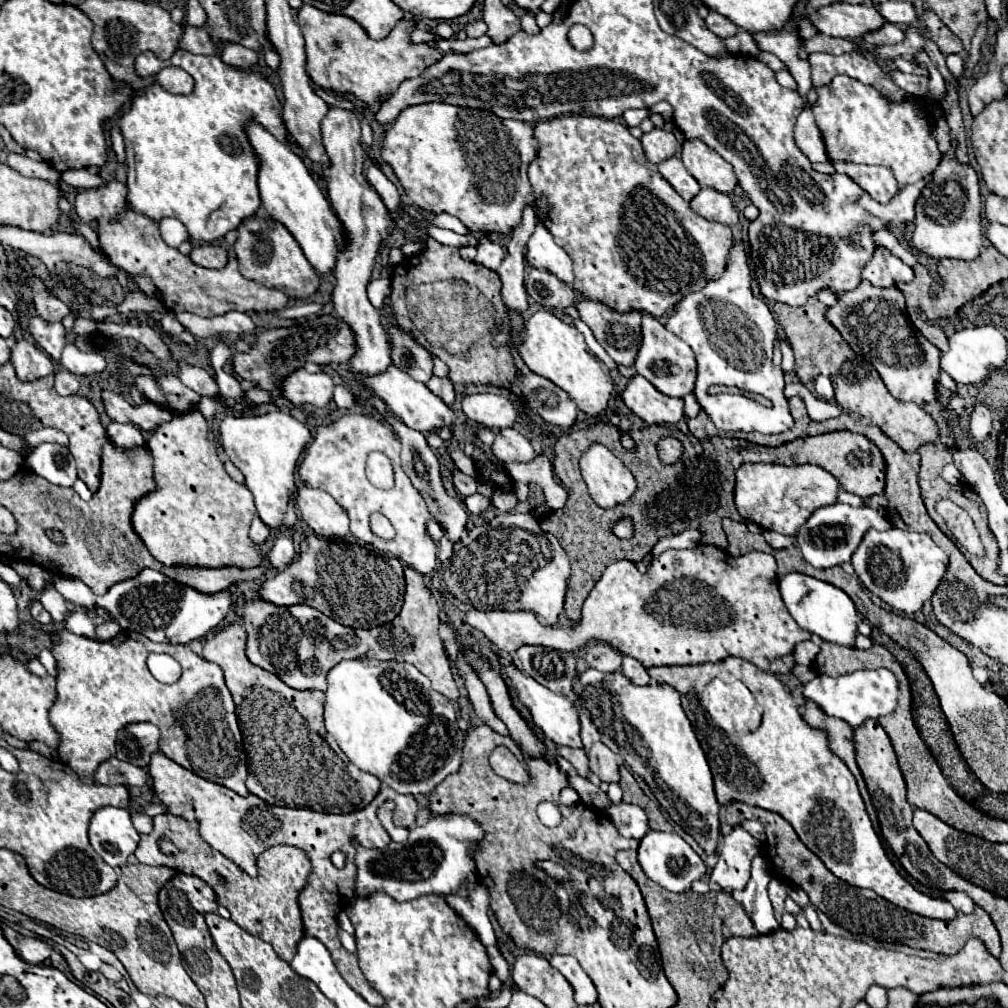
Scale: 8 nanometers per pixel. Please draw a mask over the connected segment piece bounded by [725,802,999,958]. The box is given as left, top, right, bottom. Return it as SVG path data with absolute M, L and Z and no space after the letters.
M731 802L725 810L725 822L741 824L743 820L757 820L757 822L763 824L763 828L767 832L763 856L769 860L773 874L785 884L791 884L791 886L797 886L797 888L801 886L807 892L811 904L815 904L823 914L827 914L829 920L833 920L837 926L853 932L853 934L865 934L865 936L879 940L879 942L905 944L905 946L911 946L911 948L929 950L929 952L945 954L945 956L955 954L959 948L965 946L965 942L969 938L979 938L995 958L999 956L997 928L993 926L991 918L987 916L987 912L983 908L977 906L975 914L971 914L971 916L959 914L955 920L949 920L949 922L929 920L929 918L911 914L911 912L897 908L895 904L883 900L873 890L861 890L861 888L849 886L847 882L833 876L823 866L823 862L813 852L809 852L805 848L805 844L799 840L799 836L791 828L791 824L785 818L781 818L779 814L757 808L757 806L749 806L749 804L743 804L743 802Z

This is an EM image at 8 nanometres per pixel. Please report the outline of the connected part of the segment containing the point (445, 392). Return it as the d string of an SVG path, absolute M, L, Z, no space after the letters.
M431 376L431 380L427 382L427 388L439 396L447 406L451 406L455 402L455 390L453 390L453 384L449 378L437 378L437 376Z

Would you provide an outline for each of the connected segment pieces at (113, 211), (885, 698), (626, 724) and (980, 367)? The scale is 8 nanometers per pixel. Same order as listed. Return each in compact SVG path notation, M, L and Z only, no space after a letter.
M113 180L105 186L79 192L75 198L75 212L83 222L97 222L101 248L113 264L131 274L141 274L153 280L153 284L167 296L167 308L187 310L199 316L221 316L233 310L275 312L289 304L289 298L281 290L265 288L263 284L243 278L237 260L233 258L221 270L195 266L189 256L183 256L177 248L171 248L163 242L159 236L159 226L151 218L127 207L126 195L127 186Z
M877 668L877 670L859 670L853 674L847 674L843 678L831 678L817 674L805 688L803 688L805 698L811 698L819 708L825 710L825 714L847 720L853 728L857 728L861 722L867 718L879 718L883 714L891 714L897 706L897 678L893 676L891 670L887 668Z
M587 668L573 684L575 692L575 708L581 714L581 740L585 750L591 748L593 742L603 742L613 752L619 752L619 756L625 760L629 770L633 774L639 774L659 804L667 810L673 822L677 822L689 836L695 838L695 842L705 852L717 852L719 842L719 804L713 790L713 776L707 764L707 758L699 746L699 740L693 732L693 726L689 718L685 716L681 708L681 696L673 686L667 684L647 684L637 686L633 684L625 674L613 672L603 674L595 668Z
M977 326L955 332L949 338L949 350L941 354L941 370L945 370L957 384L983 382L991 370L997 370L1007 360L1007 340L995 326Z

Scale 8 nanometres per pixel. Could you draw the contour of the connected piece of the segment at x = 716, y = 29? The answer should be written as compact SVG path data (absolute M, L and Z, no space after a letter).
M709 10L709 16L705 18L705 24L707 24L707 28L713 32L713 34L717 34L719 38L729 38L729 36L735 36L737 32L739 32L739 28L731 22L731 20L727 20L727 18L723 18L719 12L715 12L715 10Z

